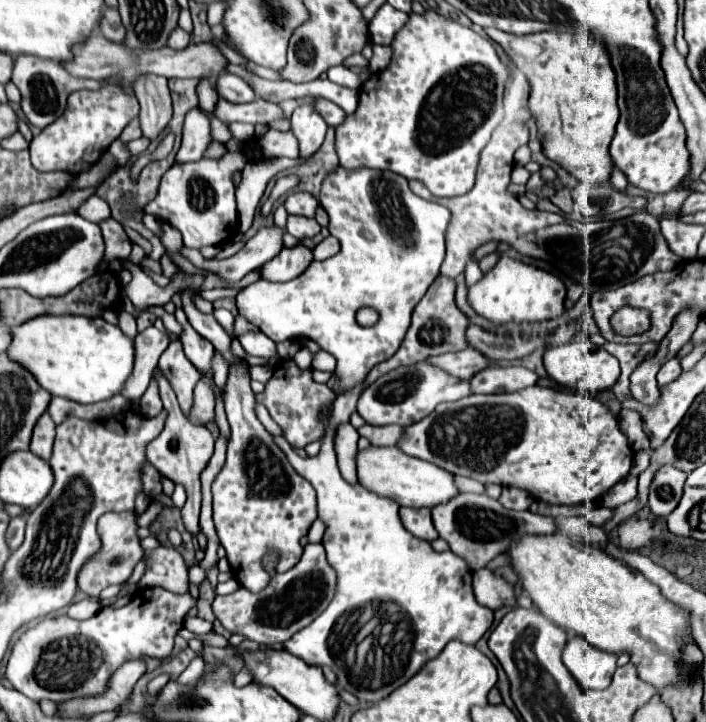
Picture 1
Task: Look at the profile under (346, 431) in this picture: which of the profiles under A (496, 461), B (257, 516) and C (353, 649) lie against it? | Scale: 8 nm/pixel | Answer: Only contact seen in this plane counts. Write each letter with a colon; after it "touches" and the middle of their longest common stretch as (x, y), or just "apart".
A: apart
B: apart
C: touches (336, 456)

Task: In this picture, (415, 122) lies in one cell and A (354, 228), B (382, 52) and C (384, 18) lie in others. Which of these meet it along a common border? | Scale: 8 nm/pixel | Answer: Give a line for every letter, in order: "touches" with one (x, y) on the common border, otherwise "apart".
A: touches (375, 169)
B: touches (389, 63)
C: touches (400, 29)

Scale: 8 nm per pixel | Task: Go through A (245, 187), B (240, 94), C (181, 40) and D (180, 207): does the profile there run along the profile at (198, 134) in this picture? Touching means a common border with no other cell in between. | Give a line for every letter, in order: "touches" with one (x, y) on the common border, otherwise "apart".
A: apart
B: apart
C: apart
D: touches (189, 161)

